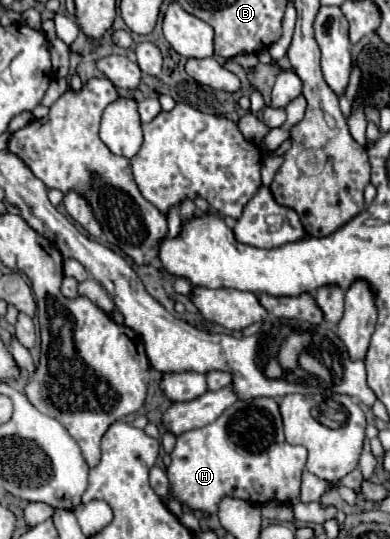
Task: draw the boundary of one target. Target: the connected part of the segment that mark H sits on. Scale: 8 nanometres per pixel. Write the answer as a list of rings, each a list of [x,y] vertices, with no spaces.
[[[250,398],[238,400],[228,406],[220,418],[208,426],[188,430],[178,436],[176,448],[172,450],[172,464],[166,468],[170,480],[170,494],[188,510],[216,514],[218,504],[224,496],[234,496],[254,506],[262,506],[266,502],[282,502],[288,504],[298,500],[300,496],[300,478],[306,464],[306,448],[292,446],[284,438],[280,408],[274,398]]]

